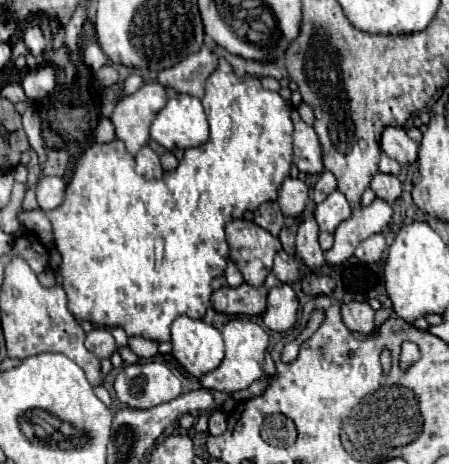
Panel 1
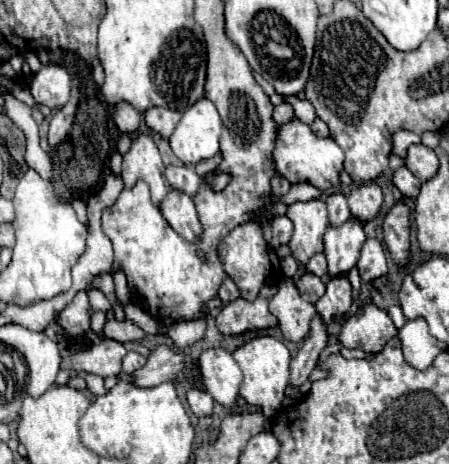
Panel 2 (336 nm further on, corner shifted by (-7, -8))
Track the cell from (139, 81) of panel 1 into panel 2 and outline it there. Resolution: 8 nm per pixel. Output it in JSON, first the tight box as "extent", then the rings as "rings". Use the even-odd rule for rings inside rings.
{"extent":[144,106,182,138],"rings":[[[154,106],[154,108],[146,110],[144,118],[146,118],[146,124],[148,124],[148,128],[152,132],[158,132],[162,138],[168,138],[174,132],[176,124],[180,122],[182,112],[180,110],[170,110],[170,108],[156,108]]]}

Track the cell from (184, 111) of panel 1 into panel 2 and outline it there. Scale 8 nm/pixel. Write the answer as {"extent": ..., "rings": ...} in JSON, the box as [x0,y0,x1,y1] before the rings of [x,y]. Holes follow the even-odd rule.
{"extent":[170,98,222,166],"rings":[[[200,98],[184,110],[182,120],[170,136],[170,146],[186,166],[194,166],[200,160],[218,154],[220,134],[222,120],[216,106],[210,100]]]}

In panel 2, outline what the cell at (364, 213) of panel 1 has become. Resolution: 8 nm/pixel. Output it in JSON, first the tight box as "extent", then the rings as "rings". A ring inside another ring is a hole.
{"extent":[316,274,352,324],"rings":[[[340,274],[334,278],[326,278],[326,292],[316,302],[318,314],[326,324],[332,320],[342,320],[352,304],[352,286],[348,282],[348,274]]]}

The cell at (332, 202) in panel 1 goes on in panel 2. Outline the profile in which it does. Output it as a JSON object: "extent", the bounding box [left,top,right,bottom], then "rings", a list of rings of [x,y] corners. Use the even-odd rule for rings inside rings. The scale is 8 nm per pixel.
{"extent":[324,218,366,276],"rings":[[[354,218],[342,226],[328,226],[324,232],[324,254],[328,260],[328,276],[348,272],[360,256],[360,248],[366,240],[362,224]]]}

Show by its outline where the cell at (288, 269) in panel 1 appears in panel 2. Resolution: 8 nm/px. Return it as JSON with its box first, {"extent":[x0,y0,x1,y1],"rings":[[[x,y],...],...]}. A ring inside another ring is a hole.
{"extent":[296,274,324,304],"rings":[[[302,274],[298,280],[296,280],[296,288],[300,290],[300,296],[304,296],[304,300],[308,300],[308,302],[312,302],[312,304],[316,304],[316,300],[324,294],[324,282],[318,278],[318,276],[314,276],[314,274]]]}

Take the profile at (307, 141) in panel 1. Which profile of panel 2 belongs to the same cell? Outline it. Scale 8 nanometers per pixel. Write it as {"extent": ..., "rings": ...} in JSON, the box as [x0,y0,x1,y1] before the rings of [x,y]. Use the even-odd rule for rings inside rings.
{"extent":[274,118,344,190],"rings":[[[294,118],[278,128],[274,164],[276,172],[282,174],[290,184],[310,182],[320,190],[330,190],[340,184],[340,174],[344,172],[344,150],[332,138],[314,136],[308,124]]]}

